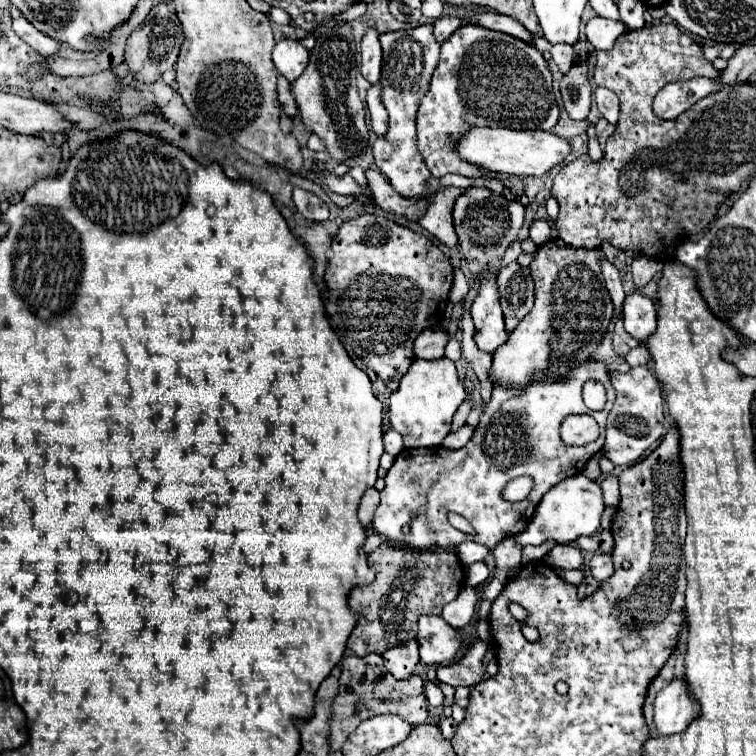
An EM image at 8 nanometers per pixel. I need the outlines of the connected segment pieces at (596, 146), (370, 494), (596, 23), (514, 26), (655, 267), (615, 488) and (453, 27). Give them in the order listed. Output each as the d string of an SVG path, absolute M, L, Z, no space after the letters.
M590 123L586 130L586 133L589 137L588 153L589 153L589 156L591 157L591 159L593 159L593 161L599 161L599 159L601 159L601 157L603 155L603 152L602 152L600 144L597 140L595 132L596 132L595 125L593 123Z
M375 487L367 489L361 503L359 503L359 511L357 511L357 517L361 521L361 525L367 529L373 521L373 515L375 515L375 509L379 505L379 491Z
M593 17L585 23L585 37L595 49L611 49L615 39L625 33L625 25L621 21L611 21L603 17Z
M477 9L473 15L469 15L469 19L481 27L487 27L487 29L493 29L493 31L503 31L503 33L509 33L513 37L519 37L523 41L529 41L533 43L533 37L527 33L527 29L517 23L515 19L507 17L507 15L501 15L501 13L493 13L493 11L483 11L483 9Z
M633 257L631 273L633 273L635 289L641 289L645 283L649 283L653 279L653 275L659 273L661 269L663 269L661 261L655 261L651 257Z
M609 475L601 481L603 489L603 501L607 507L617 507L619 505L619 479L615 475Z
M439 17L435 19L435 39L439 43L443 43L445 39L449 39L451 33L455 33L459 27L463 25L463 21L459 17Z

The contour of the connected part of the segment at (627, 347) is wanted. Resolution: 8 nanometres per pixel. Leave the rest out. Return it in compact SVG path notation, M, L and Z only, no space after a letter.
M619 313L619 317L615 319L615 329L613 329L613 349L615 349L615 353L625 357L637 345L639 345L639 341L623 329L623 317Z

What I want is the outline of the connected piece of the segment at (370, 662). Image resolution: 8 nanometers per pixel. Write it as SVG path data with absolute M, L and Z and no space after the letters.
M369 653L365 657L345 655L341 659L341 677L339 677L339 693L331 701L331 721L329 721L329 747L331 751L339 751L347 741L349 733L357 729L363 719L391 713L409 721L411 725L421 725L427 719L427 699L423 693L421 675L413 675L405 681L397 681L383 663L383 657L377 653Z

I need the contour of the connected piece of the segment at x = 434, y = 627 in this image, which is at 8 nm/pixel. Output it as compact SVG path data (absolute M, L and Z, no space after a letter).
M421 615L417 627L417 643L423 665L445 665L455 657L461 637L457 629L443 621L443 617Z

